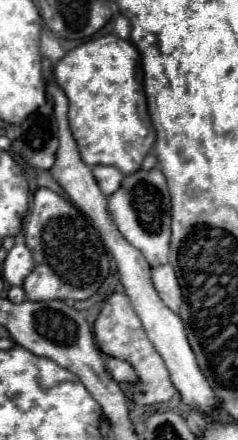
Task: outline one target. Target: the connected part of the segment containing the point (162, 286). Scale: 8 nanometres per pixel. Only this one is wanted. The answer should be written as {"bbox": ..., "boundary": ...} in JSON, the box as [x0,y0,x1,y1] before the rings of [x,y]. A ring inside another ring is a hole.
{"bbox":[151,264,181,312],"boundary":[[[163,264],[163,266],[153,266],[151,268],[151,280],[155,290],[159,292],[159,296],[163,298],[163,302],[173,310],[179,312],[179,304],[181,304],[181,288],[175,276],[175,270],[171,264]]]}

